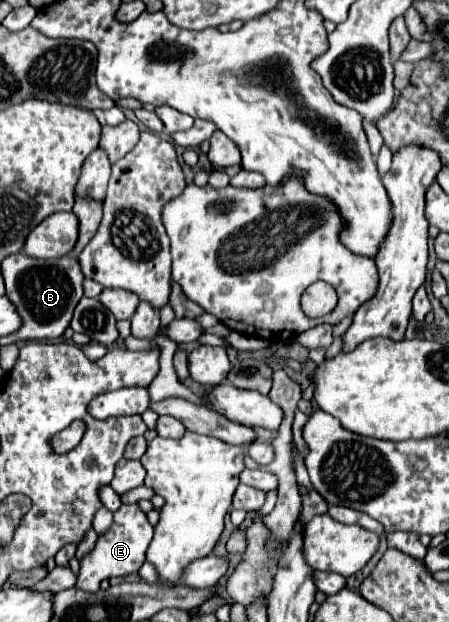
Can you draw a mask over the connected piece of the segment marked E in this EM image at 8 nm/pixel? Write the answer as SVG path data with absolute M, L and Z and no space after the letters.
M123 503L115 513L113 513L113 525L103 533L99 535L95 547L83 555L81 559L81 569L79 569L79 575L77 575L77 589L83 589L83 591L99 591L99 585L103 579L111 579L111 577L125 577L125 575L131 575L131 573L137 573L139 567L143 565L145 561L145 553L147 553L147 547L153 539L153 527L151 523L147 521L147 515L141 511L141 507L137 503Z

